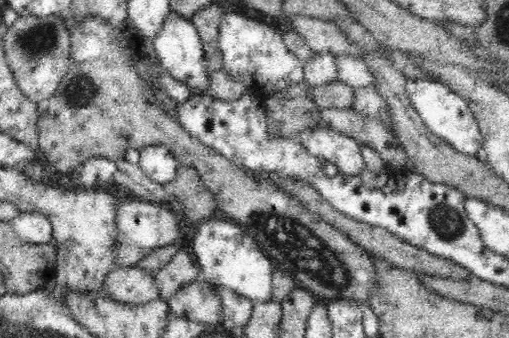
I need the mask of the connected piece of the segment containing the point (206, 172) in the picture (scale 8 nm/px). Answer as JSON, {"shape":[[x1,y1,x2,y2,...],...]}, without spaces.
{"shape":[[86,17,71,28,70,67,60,81,57,92,51,98,41,101,38,106,38,150,49,160,52,171,62,175,76,175,84,162,94,157,104,157,115,162,125,158,126,151,132,147,140,150,150,145,164,145,172,151,175,159,194,170,204,182,207,193,215,196,218,210,226,212,234,224,248,229,249,235,263,248,273,260,274,268,286,271,295,277,300,289,326,299,352,299,366,303,370,295,377,291,377,274,373,257,364,248,354,243,336,227,308,211,298,199,276,184,259,180,256,174,236,166,213,148,202,144,184,127,159,106,154,89,146,88,138,72,134,70,132,57,124,48,124,39,114,25,100,17]]}

